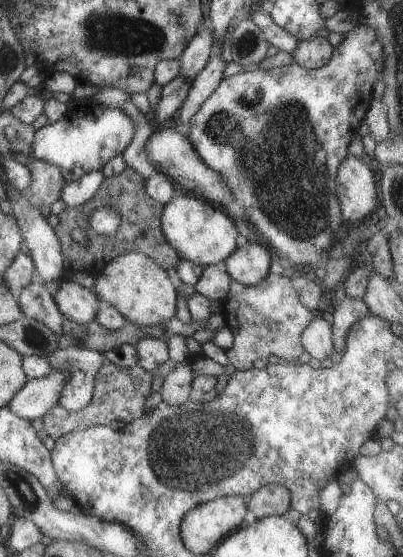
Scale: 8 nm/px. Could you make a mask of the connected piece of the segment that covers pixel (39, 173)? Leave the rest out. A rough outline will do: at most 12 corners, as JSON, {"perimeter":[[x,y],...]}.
{"perimeter":[[30,160],[30,186],[21,195],[39,211],[60,198],[60,171]]}

